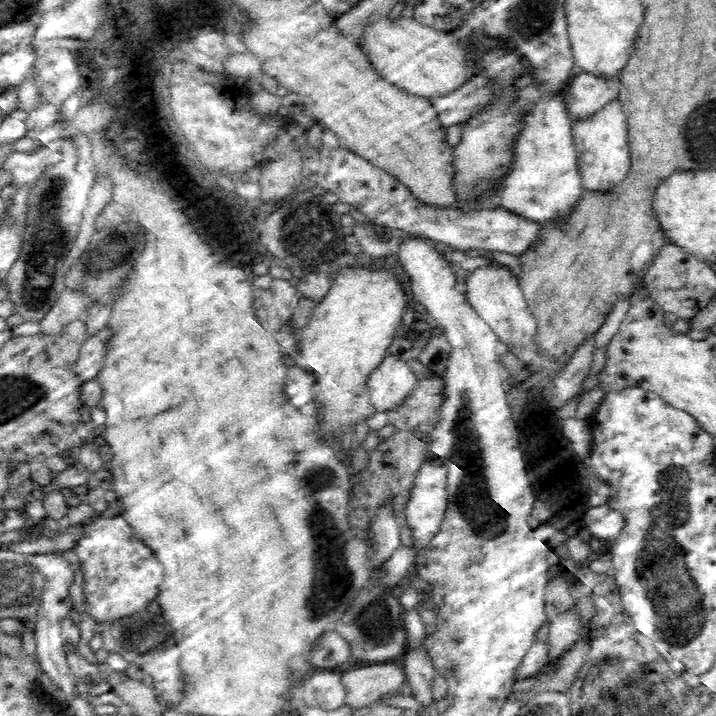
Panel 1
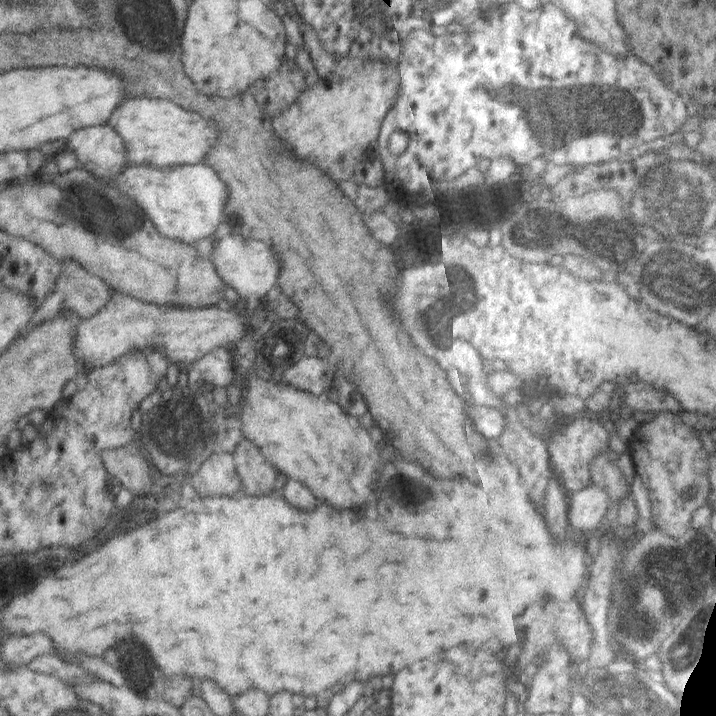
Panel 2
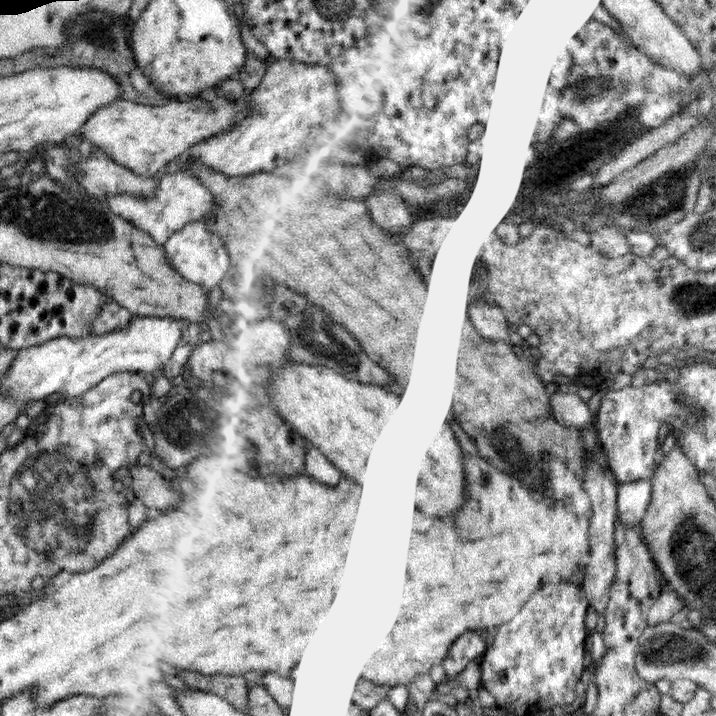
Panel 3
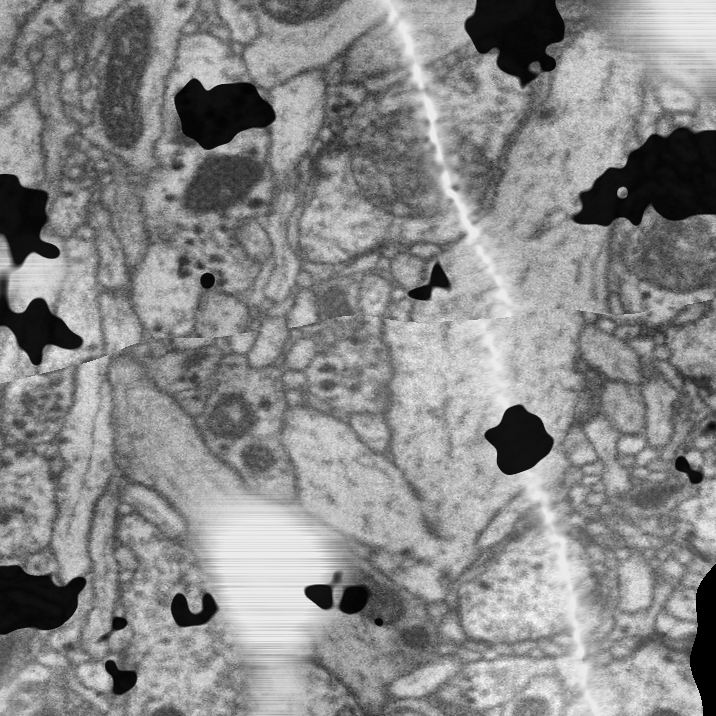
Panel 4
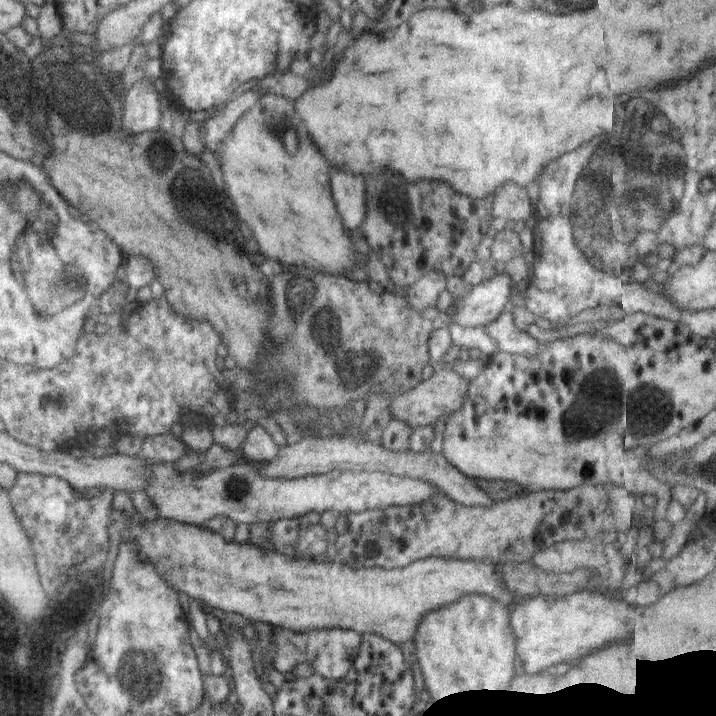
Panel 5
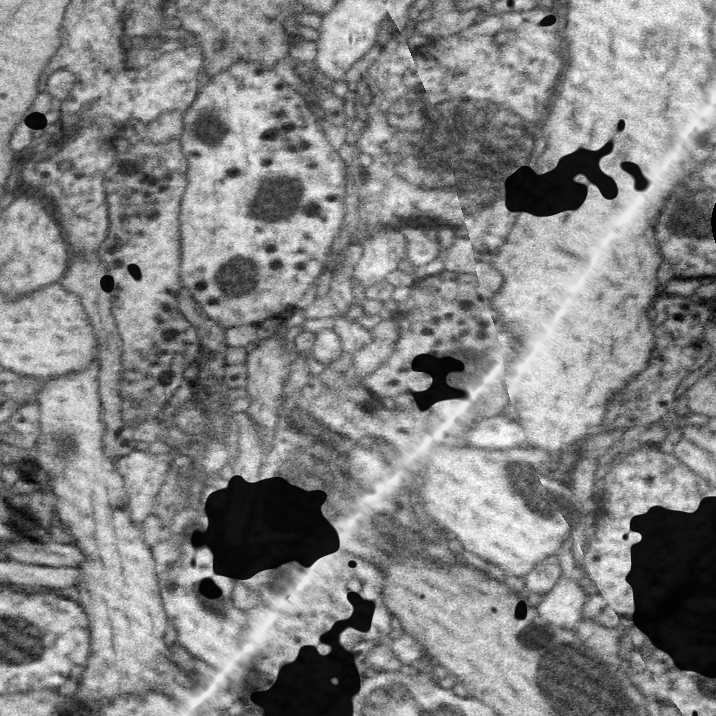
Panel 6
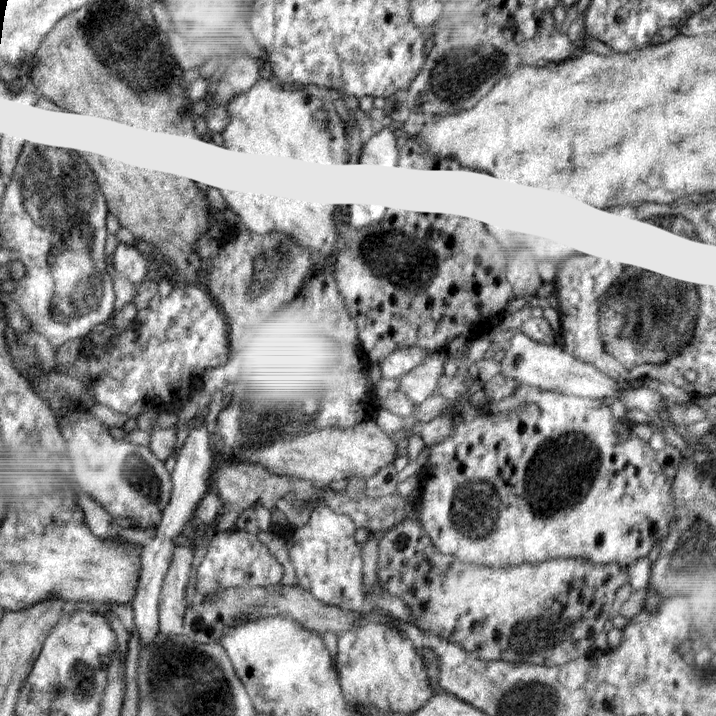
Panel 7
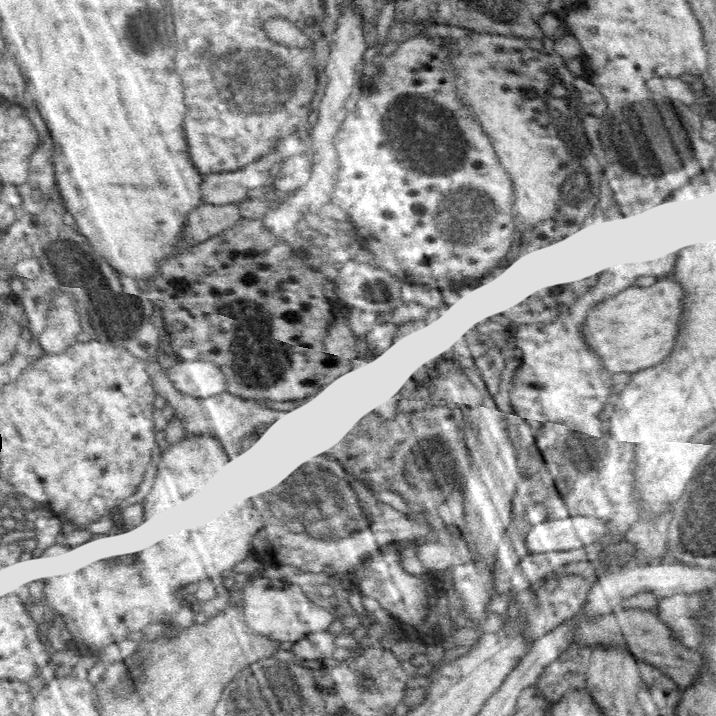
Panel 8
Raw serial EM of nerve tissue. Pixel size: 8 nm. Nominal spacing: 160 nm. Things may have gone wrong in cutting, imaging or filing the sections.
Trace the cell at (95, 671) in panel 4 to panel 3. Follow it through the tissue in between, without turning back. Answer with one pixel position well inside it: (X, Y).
(712, 238)

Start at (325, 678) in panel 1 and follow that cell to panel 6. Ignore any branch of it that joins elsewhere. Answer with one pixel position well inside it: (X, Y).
(563, 607)

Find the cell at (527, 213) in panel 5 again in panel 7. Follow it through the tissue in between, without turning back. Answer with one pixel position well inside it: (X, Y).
(521, 271)

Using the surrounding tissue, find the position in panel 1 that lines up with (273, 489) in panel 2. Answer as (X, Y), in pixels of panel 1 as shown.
(293, 363)

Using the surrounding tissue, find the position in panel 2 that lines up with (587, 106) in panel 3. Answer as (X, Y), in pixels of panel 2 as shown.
(560, 125)

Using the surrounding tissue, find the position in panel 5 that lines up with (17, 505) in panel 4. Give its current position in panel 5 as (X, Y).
(270, 562)

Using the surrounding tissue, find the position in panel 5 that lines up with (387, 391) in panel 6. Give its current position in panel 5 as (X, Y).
(374, 283)

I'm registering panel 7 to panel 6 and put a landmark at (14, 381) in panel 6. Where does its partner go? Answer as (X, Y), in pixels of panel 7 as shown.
(335, 715)

